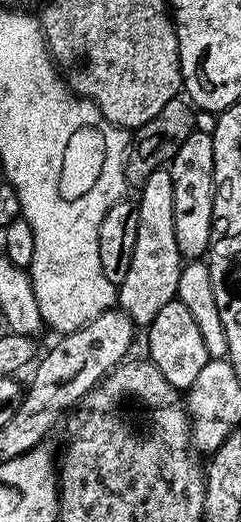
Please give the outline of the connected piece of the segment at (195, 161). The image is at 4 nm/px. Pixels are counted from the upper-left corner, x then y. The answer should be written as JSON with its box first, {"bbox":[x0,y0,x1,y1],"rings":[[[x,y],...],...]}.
{"bbox":[169,130,215,260],"rings":[[[194,130],[177,148],[169,163],[173,176],[173,220],[177,232],[177,248],[187,260],[199,260],[211,248],[211,221],[215,199],[215,165],[213,164],[213,140],[210,134]]]}

